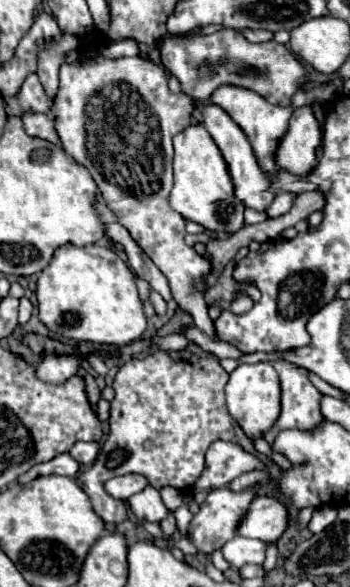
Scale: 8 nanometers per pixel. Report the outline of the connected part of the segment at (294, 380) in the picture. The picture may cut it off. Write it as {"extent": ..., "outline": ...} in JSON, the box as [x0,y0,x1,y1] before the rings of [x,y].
{"extent":[264,361,324,445],"outline":[[[274,361],[272,363],[274,369],[278,371],[280,377],[280,385],[282,385],[282,413],[278,417],[278,421],[274,423],[274,427],[264,435],[264,439],[272,445],[276,435],[284,429],[300,429],[300,431],[314,431],[318,429],[318,425],[324,421],[324,415],[320,413],[320,399],[322,393],[310,383],[308,379],[308,371],[300,365],[294,365],[290,361]]]}

